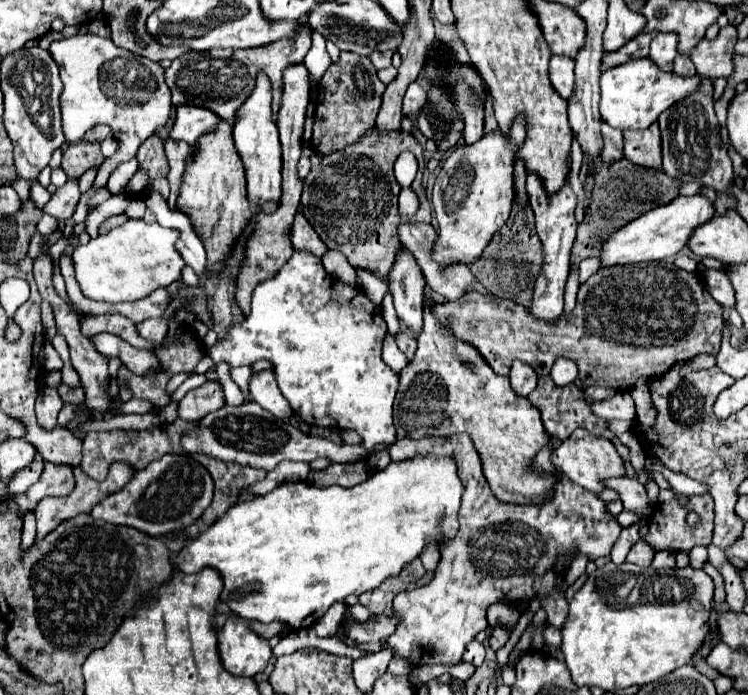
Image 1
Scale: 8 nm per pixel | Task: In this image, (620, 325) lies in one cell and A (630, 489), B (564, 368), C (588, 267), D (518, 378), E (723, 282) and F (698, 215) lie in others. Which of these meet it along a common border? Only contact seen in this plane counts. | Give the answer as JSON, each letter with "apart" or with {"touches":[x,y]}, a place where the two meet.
{"A":"apart","B":{"touches":[566,358]},"C":{"touches":[590,276]},"D":{"touches":[527,364]},"E":{"touches":[710,290]},"F":{"touches":[638,262]}}

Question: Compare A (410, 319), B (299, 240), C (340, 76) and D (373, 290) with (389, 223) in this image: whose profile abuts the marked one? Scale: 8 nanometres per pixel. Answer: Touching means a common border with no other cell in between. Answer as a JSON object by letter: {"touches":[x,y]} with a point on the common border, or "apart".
{"A":{"touches":[394,262]},"B":{"touches":[314,230]},"C":{"touches":[349,144]},"D":{"touches":[372,273]}}

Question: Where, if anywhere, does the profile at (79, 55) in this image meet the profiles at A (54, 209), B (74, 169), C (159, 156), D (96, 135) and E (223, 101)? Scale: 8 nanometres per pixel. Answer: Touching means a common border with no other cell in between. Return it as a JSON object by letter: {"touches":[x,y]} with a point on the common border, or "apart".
{"A":{"touches":[76,206]},"B":{"touches":[73,141]},"C":{"touches":[143,142]},"D":{"touches":[99,124]},"E":{"touches":[168,87]}}

